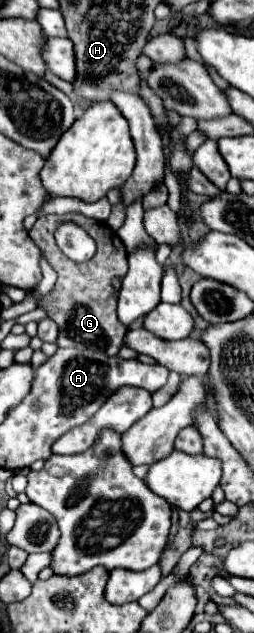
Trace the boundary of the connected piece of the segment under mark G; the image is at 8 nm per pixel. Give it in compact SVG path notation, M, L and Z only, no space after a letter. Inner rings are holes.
M81 213L39 217L37 223L35 223L35 227L29 231L29 235L31 235L33 241L41 247L45 261L47 261L47 263L57 271L57 275L59 275L55 287L53 287L47 295L43 295L43 297L39 299L39 303L37 303L37 305L39 305L41 309L45 309L47 315L59 325L57 345L59 345L59 347L71 347L71 345L75 345L77 349L87 347L87 349L97 349L97 351L101 351L101 353L105 353L105 355L117 355L117 351L119 351L121 345L123 345L123 333L127 333L127 327L117 319L117 293L115 293L115 289L113 289L113 279L123 279L125 273L127 273L127 249L125 249L123 241L117 237L117 233L115 233L109 225L105 225L105 223L101 223L101 221L95 221L95 219L89 219L89 217L81 215ZM65 221L73 221L75 225L83 227L83 229L95 239L95 243L97 243L97 253L95 253L89 261L85 261L85 263L75 263L75 261L67 259L67 257L57 249L57 243L55 243L55 237L53 237L53 235L55 235L57 227L59 227L61 223L65 223Z

